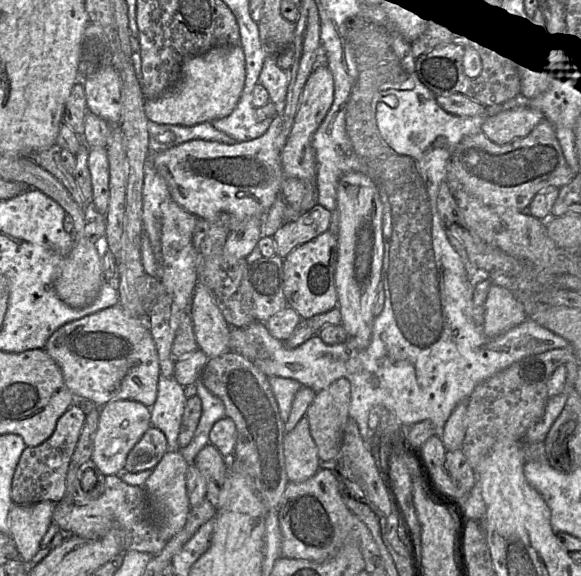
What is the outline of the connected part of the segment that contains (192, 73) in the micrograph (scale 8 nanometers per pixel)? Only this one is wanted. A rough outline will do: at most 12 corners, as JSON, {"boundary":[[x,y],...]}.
{"boundary":[[241,46],[187,60],[148,120],[193,126],[230,115],[245,84]]}

